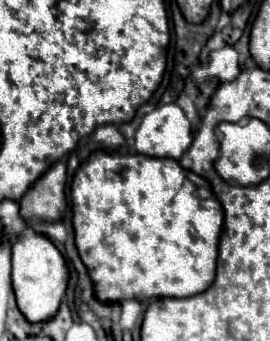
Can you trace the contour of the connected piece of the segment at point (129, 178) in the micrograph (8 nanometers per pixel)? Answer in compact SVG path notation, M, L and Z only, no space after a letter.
M99 149L77 169L71 183L75 245L101 301L121 303L125 299L191 297L203 293L213 283L223 207L217 197L199 199L193 193L197 187L207 185L203 177L183 169L175 159L157 159L141 153L121 155Z

